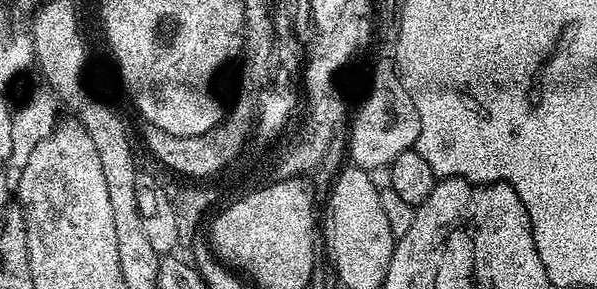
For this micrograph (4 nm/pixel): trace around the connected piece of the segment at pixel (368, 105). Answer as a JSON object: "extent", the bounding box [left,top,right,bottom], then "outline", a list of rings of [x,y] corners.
{"extent":[349,60,419,170],"outline":[[[381,60],[373,68],[373,85],[369,88],[369,97],[361,104],[357,117],[353,120],[353,129],[349,132],[349,156],[354,165],[366,170],[373,168],[388,169],[399,158],[399,154],[410,151],[419,138],[419,114],[417,101],[407,94],[401,84],[401,77],[394,61]]]}

